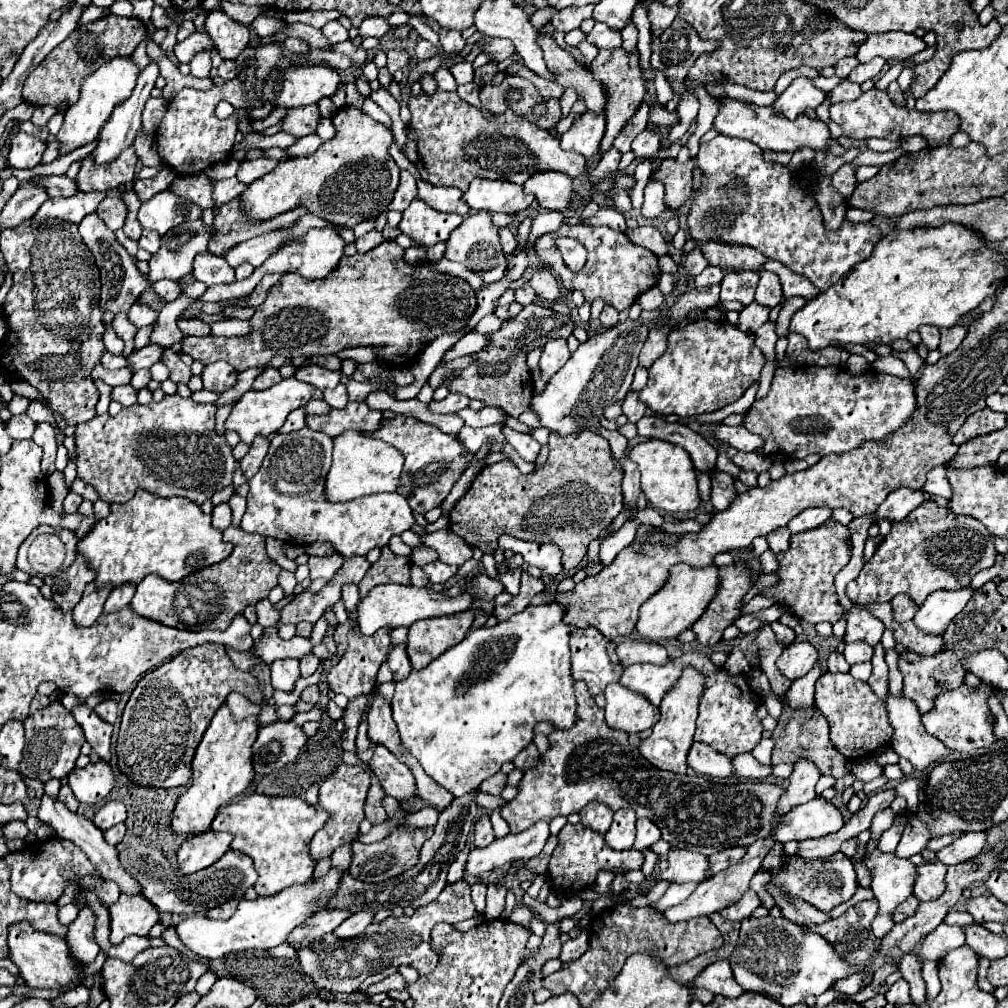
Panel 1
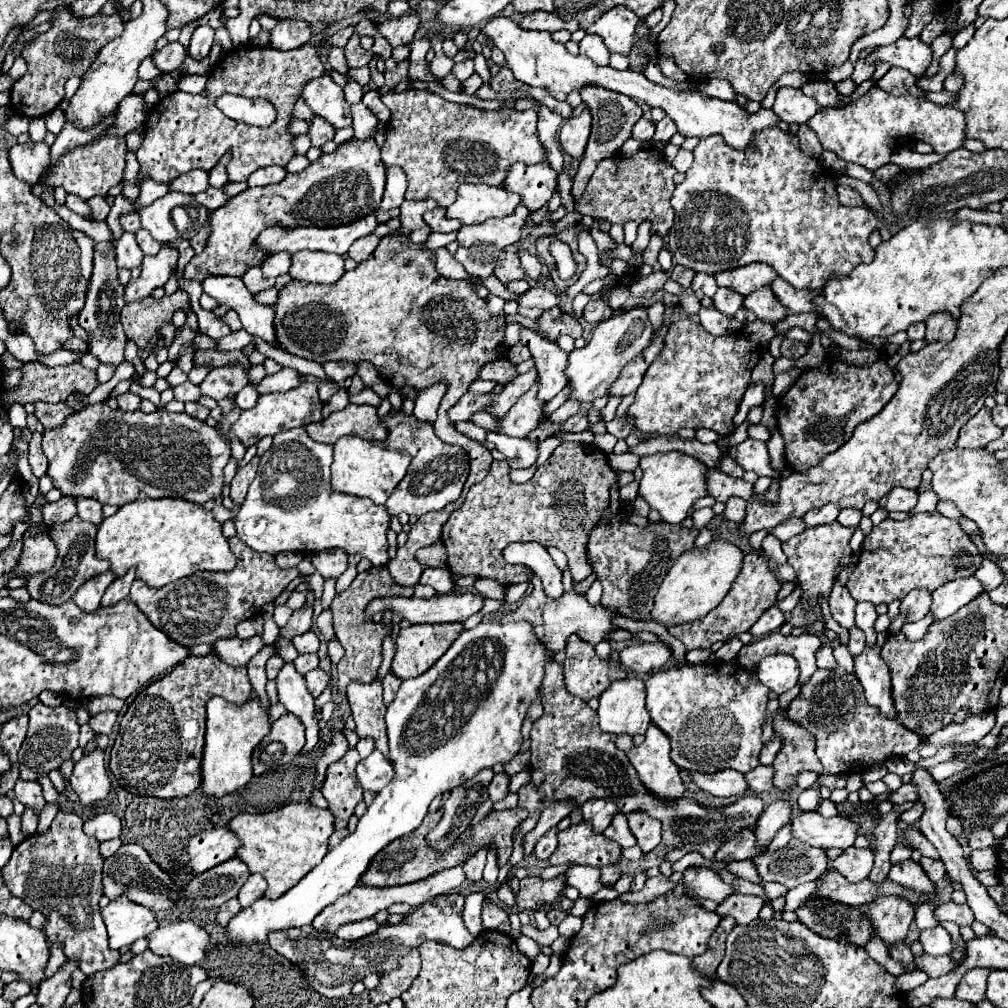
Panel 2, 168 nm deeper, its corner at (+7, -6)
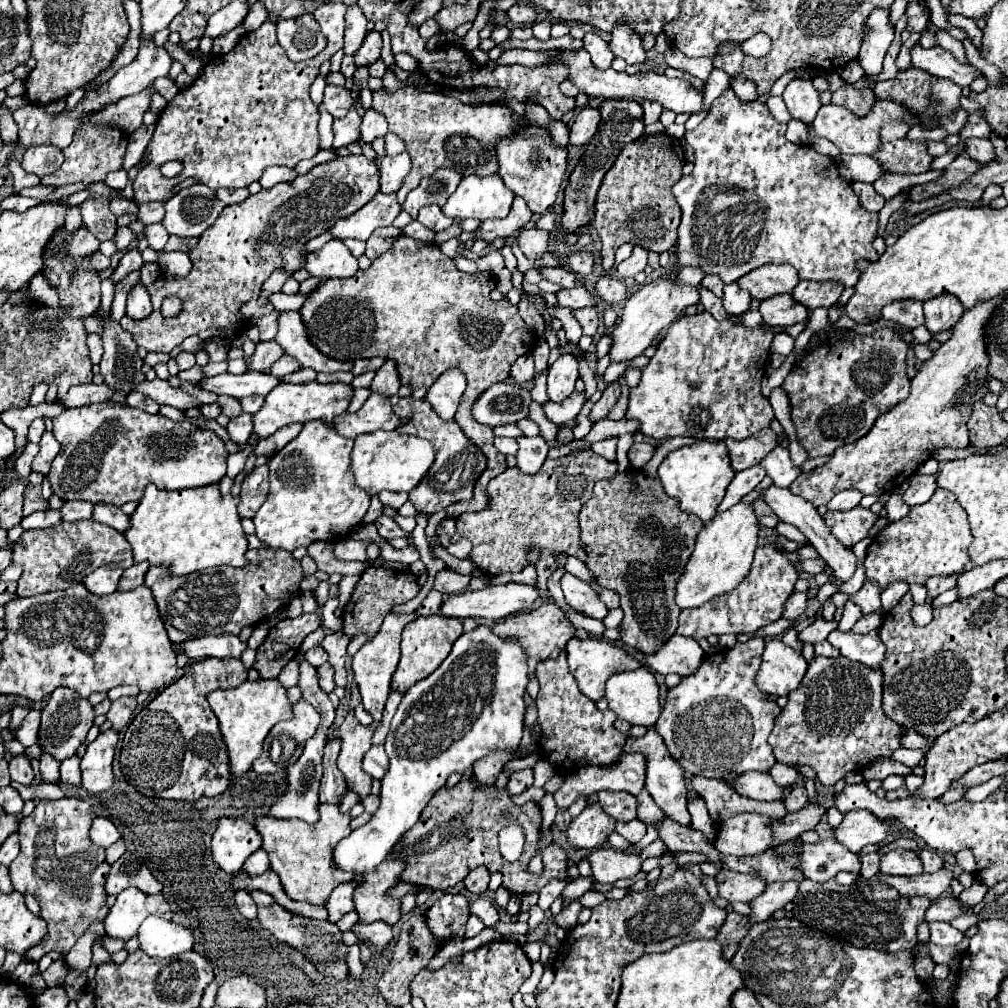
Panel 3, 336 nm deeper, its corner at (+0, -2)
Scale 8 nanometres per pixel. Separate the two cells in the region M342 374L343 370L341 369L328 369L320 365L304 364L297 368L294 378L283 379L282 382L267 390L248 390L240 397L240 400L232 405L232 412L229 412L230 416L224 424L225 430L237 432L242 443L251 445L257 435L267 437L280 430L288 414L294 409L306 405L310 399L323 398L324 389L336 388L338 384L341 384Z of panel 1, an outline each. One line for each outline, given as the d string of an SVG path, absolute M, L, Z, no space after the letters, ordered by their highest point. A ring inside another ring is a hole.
M304 364L297 368L295 377L301 382L319 388L319 391L324 391L324 389L333 389L341 384L342 374L343 370L341 369L328 369L320 365Z
M296 377L283 379L282 382L267 390L248 390L240 397L240 400L232 405L232 412L229 412L230 416L224 424L225 430L237 432L242 443L251 445L257 435L267 437L280 430L290 412L306 405L313 398L323 398L323 391L319 391L319 388L306 382L299 381Z

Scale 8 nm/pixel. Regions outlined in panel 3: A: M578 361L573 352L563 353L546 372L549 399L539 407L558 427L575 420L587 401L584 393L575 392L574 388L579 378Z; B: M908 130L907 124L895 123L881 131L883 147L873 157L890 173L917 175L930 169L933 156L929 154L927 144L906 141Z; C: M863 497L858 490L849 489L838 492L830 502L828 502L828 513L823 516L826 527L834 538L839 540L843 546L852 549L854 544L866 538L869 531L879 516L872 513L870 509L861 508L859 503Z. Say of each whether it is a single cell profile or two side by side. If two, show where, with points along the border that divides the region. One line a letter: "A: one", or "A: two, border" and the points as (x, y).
A: two, border (575, 392), (561, 401), (548, 399)
B: one
C: two, border (858, 505), (845, 511), (828, 511)

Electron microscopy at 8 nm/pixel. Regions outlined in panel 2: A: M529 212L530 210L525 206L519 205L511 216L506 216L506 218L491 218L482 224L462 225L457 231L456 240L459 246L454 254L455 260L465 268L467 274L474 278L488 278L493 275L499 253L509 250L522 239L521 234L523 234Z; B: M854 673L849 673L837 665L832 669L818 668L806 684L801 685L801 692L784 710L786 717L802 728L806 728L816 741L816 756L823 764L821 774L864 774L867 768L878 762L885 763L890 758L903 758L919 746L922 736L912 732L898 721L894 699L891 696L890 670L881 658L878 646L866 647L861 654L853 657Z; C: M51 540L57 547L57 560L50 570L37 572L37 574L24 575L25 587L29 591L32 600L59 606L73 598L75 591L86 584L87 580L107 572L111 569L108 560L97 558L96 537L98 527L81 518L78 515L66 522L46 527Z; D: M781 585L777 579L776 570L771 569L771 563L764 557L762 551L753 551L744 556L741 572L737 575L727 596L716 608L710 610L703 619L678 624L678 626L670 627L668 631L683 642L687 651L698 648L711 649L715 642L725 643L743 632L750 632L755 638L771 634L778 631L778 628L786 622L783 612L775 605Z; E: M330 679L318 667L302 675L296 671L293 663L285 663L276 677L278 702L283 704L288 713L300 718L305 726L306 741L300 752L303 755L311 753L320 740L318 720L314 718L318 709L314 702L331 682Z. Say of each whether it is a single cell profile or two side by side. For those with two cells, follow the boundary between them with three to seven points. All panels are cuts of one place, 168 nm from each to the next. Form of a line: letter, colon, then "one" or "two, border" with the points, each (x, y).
A: one
B: two, border (854, 673), (862, 686), (866, 701), (871, 706), (875, 706), (883, 716), (897, 719)
C: one
D: two, border (774, 605), (771, 605), (752, 624), (749, 629), (750, 631)
E: two, border (304, 675), (307, 689), (316, 698)

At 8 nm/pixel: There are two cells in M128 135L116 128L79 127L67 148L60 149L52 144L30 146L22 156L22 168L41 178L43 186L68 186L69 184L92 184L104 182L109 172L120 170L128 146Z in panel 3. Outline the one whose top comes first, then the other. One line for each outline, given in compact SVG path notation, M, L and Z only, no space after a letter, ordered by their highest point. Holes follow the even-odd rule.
M84 125L79 127L74 134L73 140L67 148L62 149L64 162L47 176L42 177L43 186L68 186L69 184L92 184L104 182L109 172L120 170L124 161L124 154L128 146L128 135L125 131L116 128L91 127Z
M52 144L30 146L22 156L22 168L39 178L52 174L64 162L62 149Z

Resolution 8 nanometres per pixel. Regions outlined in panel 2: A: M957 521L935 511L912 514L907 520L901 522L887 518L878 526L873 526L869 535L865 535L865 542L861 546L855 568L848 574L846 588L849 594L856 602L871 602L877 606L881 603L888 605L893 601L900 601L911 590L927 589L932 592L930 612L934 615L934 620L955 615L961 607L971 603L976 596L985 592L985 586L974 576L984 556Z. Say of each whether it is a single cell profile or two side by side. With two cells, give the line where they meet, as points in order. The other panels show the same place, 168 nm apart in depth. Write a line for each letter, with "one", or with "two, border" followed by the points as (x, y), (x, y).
A: two, border (973, 575), (946, 581), (932, 592)

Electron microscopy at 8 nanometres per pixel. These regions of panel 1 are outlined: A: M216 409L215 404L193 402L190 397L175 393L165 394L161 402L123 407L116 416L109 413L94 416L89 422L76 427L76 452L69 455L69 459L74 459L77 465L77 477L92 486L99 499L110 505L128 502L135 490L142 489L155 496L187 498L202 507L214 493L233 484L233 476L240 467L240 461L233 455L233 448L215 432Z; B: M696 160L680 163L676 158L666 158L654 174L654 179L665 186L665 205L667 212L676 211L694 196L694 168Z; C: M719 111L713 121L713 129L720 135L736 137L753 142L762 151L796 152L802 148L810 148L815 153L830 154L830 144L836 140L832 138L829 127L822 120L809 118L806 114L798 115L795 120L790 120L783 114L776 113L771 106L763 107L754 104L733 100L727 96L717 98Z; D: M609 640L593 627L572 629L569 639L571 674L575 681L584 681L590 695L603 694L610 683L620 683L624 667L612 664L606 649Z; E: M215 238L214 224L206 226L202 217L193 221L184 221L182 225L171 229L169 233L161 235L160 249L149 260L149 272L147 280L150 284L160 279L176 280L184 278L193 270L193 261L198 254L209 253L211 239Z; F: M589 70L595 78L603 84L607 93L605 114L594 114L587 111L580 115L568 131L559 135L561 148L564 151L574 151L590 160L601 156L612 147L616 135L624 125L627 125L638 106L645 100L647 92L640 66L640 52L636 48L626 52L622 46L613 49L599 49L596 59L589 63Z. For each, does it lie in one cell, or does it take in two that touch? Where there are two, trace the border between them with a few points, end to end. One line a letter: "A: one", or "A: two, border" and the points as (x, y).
A: one
B: one
C: one
D: one
E: one
F: two, border (605, 114), (605, 131), (599, 143), (602, 153)

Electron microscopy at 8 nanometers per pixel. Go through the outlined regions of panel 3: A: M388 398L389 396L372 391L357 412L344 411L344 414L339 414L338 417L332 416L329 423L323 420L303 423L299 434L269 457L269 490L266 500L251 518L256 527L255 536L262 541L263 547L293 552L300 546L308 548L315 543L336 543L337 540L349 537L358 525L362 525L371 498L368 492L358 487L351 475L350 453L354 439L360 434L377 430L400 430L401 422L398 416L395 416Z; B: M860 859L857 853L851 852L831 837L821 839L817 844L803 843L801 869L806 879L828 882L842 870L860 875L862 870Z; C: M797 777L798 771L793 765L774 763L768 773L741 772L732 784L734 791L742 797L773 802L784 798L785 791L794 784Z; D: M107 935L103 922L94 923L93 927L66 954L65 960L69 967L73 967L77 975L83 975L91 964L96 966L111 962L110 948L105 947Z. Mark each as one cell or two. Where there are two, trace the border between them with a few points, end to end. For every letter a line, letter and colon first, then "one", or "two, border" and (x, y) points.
A: two, border (328, 423), (339, 435), (353, 439)
B: one
C: two, border (766, 773), (776, 782), (785, 790)
D: two, border (104, 933), (99, 934), (92, 942), (90, 949), (91, 963)

